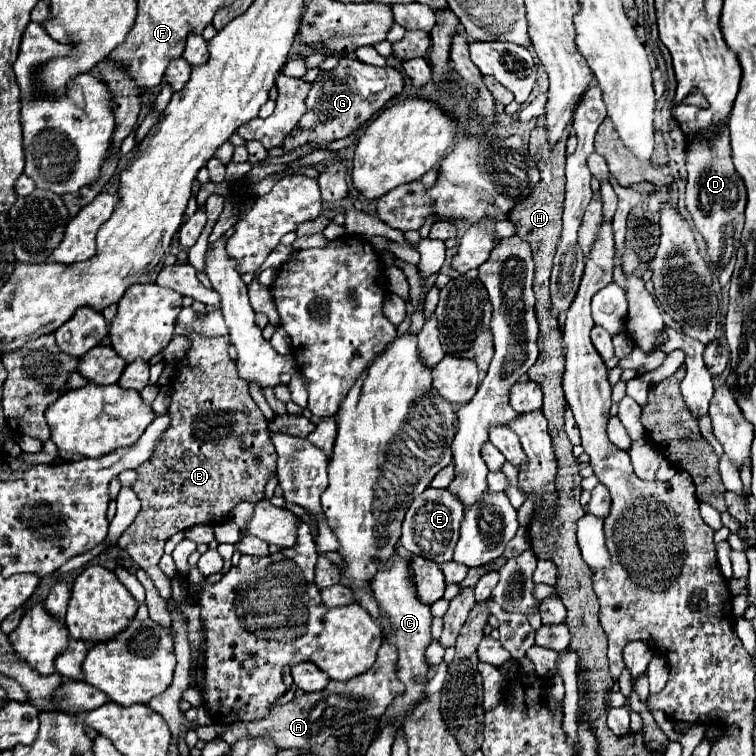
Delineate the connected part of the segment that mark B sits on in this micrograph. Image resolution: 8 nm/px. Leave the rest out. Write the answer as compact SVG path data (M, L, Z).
M188 332L186 338L192 338L192 346L190 346L190 350L186 352L182 364L176 366L176 376L174 376L174 380L172 380L172 396L170 396L170 406L168 406L170 428L166 430L166 436L162 436L162 440L158 440L158 448L154 450L154 456L150 456L150 460L146 460L146 464L140 464L140 466L136 468L138 480L134 482L134 492L138 494L138 498L140 498L140 502L142 502L142 510L138 512L136 520L132 522L132 526L130 526L130 528L122 534L122 538L118 540L118 546L120 546L124 552L128 552L130 558L132 558L142 570L146 570L146 572L150 574L150 578L154 580L154 584L156 584L156 588L158 588L158 594L160 594L164 600L168 600L170 594L172 594L172 590L170 590L172 580L158 568L158 562L160 562L160 558L162 558L166 540L168 540L170 536L182 532L182 530L188 530L188 528L194 526L194 524L220 524L220 522L224 522L224 520L228 518L230 510L232 510L236 504L240 504L240 502L252 502L252 504L254 504L254 502L260 502L260 500L264 498L266 482L268 482L268 478L272 476L272 472L276 470L276 452L274 452L274 444L270 444L270 432L268 432L268 426L266 426L266 418L262 416L262 412L260 412L260 408L256 406L256 402L250 398L246 380L242 380L242 378L238 376L238 370L234 368L234 362L232 362L230 356L228 356L228 338L222 338L222 336L218 336L218 338L206 338L206 336L198 336L196 332Z

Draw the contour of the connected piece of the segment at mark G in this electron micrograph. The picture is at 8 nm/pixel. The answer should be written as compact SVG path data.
M340 58L338 66L330 72L320 72L314 80L308 98L306 114L298 122L298 128L284 140L284 152L292 152L304 144L314 144L324 148L326 144L350 136L354 130L364 126L390 98L398 96L404 90L404 78L394 68L376 70L368 64L362 64L356 58Z

